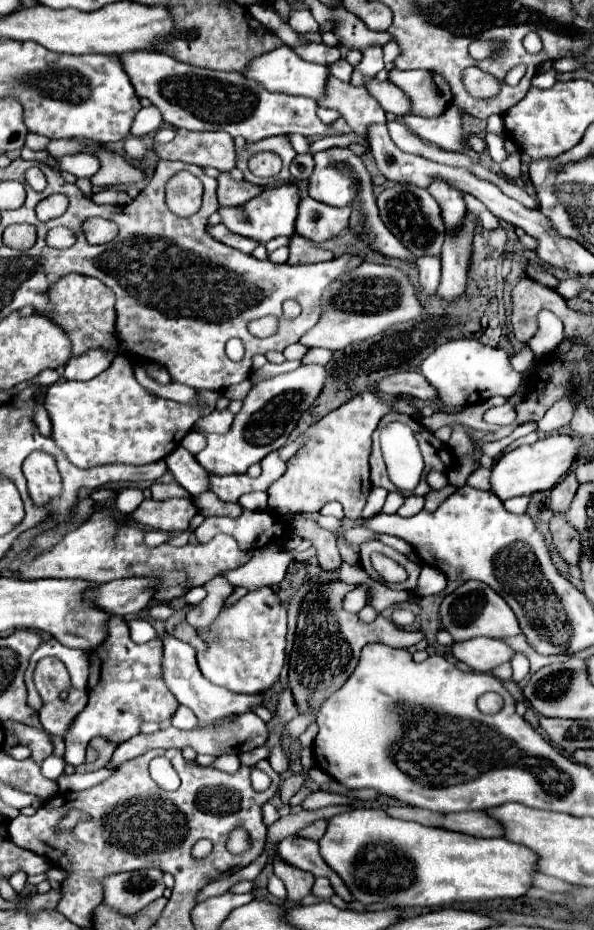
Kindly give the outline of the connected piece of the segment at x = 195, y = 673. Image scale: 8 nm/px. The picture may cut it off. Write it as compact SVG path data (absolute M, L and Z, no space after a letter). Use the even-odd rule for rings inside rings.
M167 636L163 640L165 644L165 654L163 654L163 680L167 684L167 688L175 694L177 702L183 704L183 706L189 706L199 722L205 726L217 718L223 718L223 716L231 716L231 714L243 714L243 712L249 712L253 710L255 706L261 706L263 704L263 696L261 694L255 694L255 696L245 696L245 694L233 694L221 686L215 686L211 684L209 680L203 678L203 674L199 672L199 666L197 666L197 650L173 636ZM187 650L189 650L189 666L187 666Z

